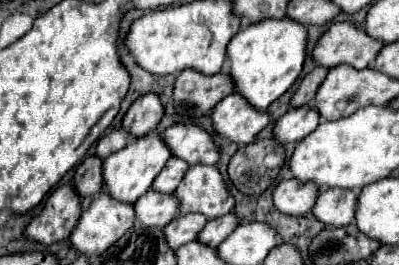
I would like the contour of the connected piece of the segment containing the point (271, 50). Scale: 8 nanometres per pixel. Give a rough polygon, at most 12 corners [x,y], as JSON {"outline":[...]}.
{"outline":[[266,18],[228,46],[230,76],[266,110],[298,80],[306,26]]}

